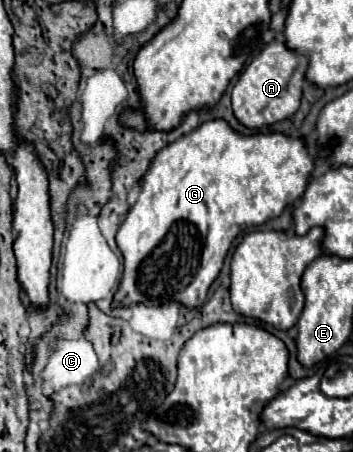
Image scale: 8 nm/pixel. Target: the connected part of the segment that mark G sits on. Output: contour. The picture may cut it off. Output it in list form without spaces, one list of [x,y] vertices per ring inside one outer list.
[[[225,120],[203,122],[191,134],[165,146],[151,160],[139,198],[117,230],[115,240],[123,254],[123,278],[111,306],[129,306],[135,302],[147,306],[169,302],[179,302],[185,308],[201,306],[237,234],[277,218],[285,206],[301,198],[313,168],[315,160],[301,138],[283,134],[241,136]]]

